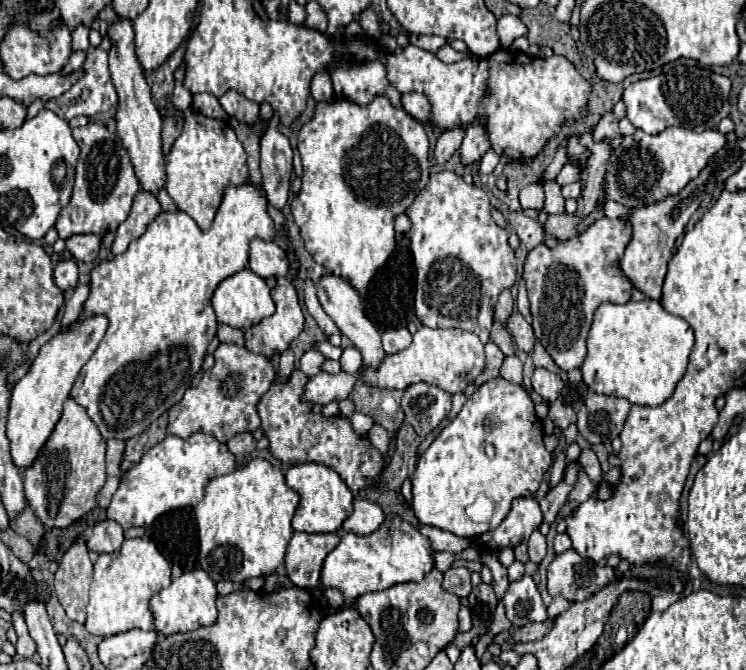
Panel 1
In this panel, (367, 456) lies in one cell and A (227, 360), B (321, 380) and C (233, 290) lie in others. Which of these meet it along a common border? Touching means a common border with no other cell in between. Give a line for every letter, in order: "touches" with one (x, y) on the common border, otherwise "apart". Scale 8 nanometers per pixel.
A: touches (258, 404)
B: touches (302, 392)
C: apart

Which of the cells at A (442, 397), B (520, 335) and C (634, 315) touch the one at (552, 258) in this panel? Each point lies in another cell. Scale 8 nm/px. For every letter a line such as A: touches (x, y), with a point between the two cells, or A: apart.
A: apart
B: touches (533, 330)
C: touches (592, 322)

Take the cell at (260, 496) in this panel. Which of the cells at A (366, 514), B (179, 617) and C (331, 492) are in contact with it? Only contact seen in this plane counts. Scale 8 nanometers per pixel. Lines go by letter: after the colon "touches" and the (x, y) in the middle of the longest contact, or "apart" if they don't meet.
A: apart
B: touches (207, 573)
C: touches (298, 499)

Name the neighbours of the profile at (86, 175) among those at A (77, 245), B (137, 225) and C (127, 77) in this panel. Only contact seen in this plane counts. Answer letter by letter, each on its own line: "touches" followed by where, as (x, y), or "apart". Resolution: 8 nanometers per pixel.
A: touches (83, 233)
B: touches (129, 210)
C: touches (129, 157)

